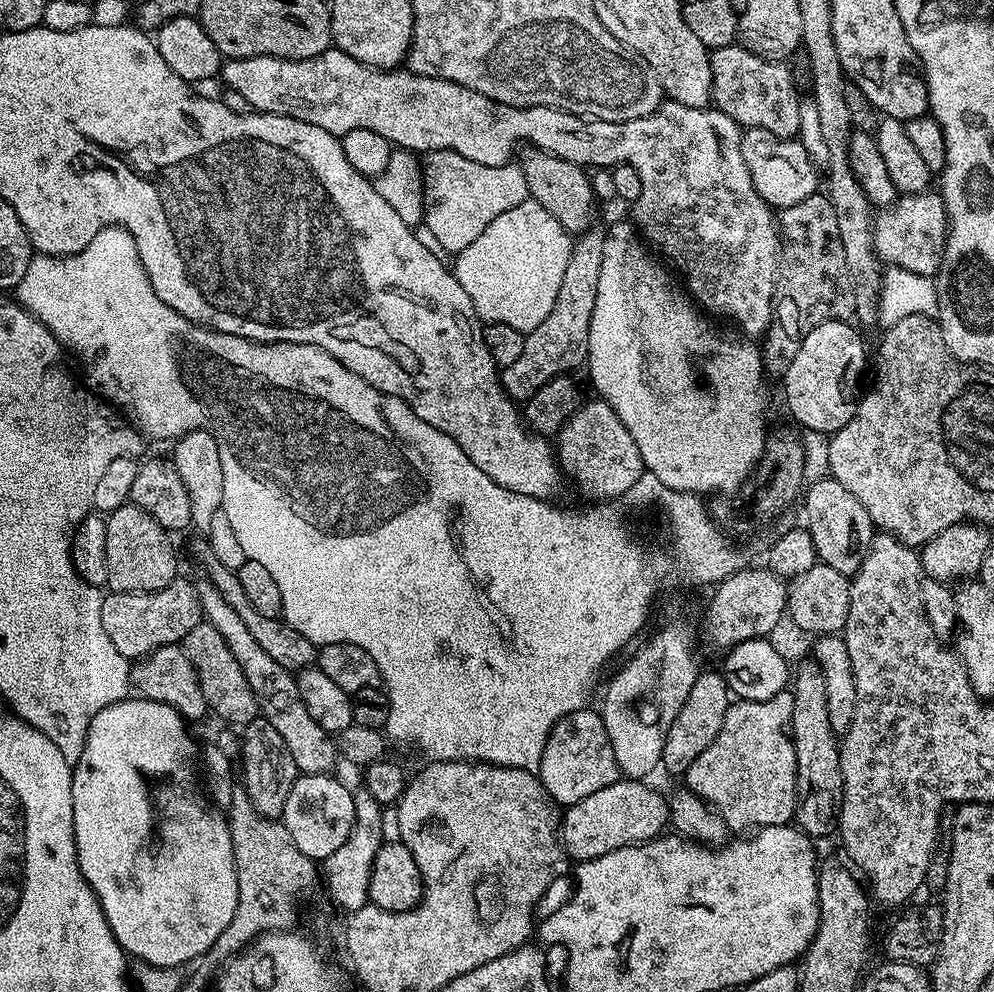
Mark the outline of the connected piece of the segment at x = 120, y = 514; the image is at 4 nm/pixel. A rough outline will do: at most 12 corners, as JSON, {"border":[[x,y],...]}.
{"border":[[134,503],[106,516],[107,587],[177,579],[173,537]]}

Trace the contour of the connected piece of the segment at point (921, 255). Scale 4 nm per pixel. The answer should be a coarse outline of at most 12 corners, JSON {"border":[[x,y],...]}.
{"border":[[936,190],[875,213],[885,265],[935,277],[948,215]]}

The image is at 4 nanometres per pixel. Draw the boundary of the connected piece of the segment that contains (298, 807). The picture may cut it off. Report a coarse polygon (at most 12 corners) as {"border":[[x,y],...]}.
{"border":[[297,775],[283,823],[294,846],[333,855],[355,824],[353,789]]}

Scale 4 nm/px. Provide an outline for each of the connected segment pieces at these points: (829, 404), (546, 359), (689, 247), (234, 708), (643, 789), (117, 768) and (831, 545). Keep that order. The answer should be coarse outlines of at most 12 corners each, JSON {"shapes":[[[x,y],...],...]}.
{"shapes":[[[842,320],[810,330],[782,377],[801,429],[854,418],[864,340]],[[605,233],[575,237],[558,298],[499,373],[523,402],[588,359]],[[335,46],[228,60],[249,109],[502,166],[634,166],[631,223],[713,317],[772,323],[740,125],[510,106]],[[206,622],[182,641],[209,709],[243,726],[260,707],[226,646]],[[621,778],[563,809],[573,861],[655,840],[665,793]],[[171,703],[72,769],[78,866],[122,950],[199,961],[238,910],[228,817]],[[831,478],[803,489],[817,561],[853,577],[872,546],[866,506]]]}

